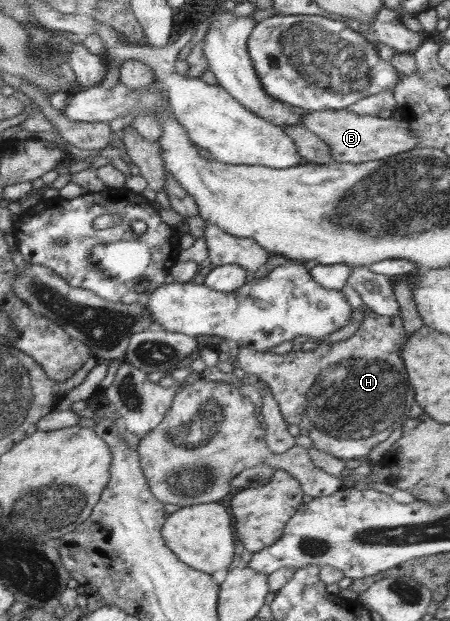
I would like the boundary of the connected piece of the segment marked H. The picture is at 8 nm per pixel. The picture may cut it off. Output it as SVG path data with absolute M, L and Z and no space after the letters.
M365 306L365 309L361 310L365 313L363 323L351 337L348 337L343 341L332 344L322 343L315 349L309 351L304 351L302 349L299 351L291 350L283 355L268 351L258 352L240 346L239 353L236 356L238 359L238 366L241 367L241 369L245 370L248 374L258 376L260 381L262 380L266 385L269 385L271 395L273 395L273 399L277 401L277 405L279 405L280 412L287 425L293 424L299 426L301 429L307 429L310 432L309 437L313 440L313 445L317 450L344 461L368 457L373 448L387 440L395 429L402 427L407 421L411 406L415 403L415 390L413 390L413 386L409 383L409 376L407 375L407 370L405 369L403 358L401 357L401 349L403 349L403 345L405 345L405 341L407 341L407 333L405 332L405 329L403 329L401 317L399 315L393 317L382 316L371 311L367 306Z

